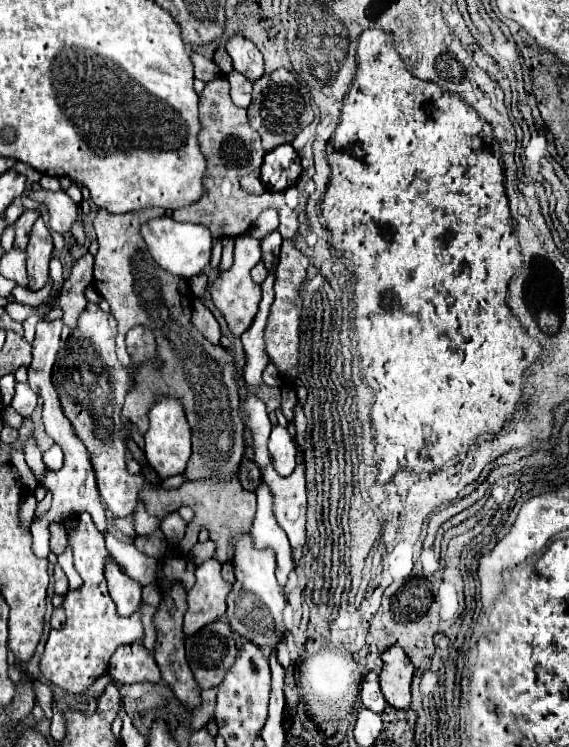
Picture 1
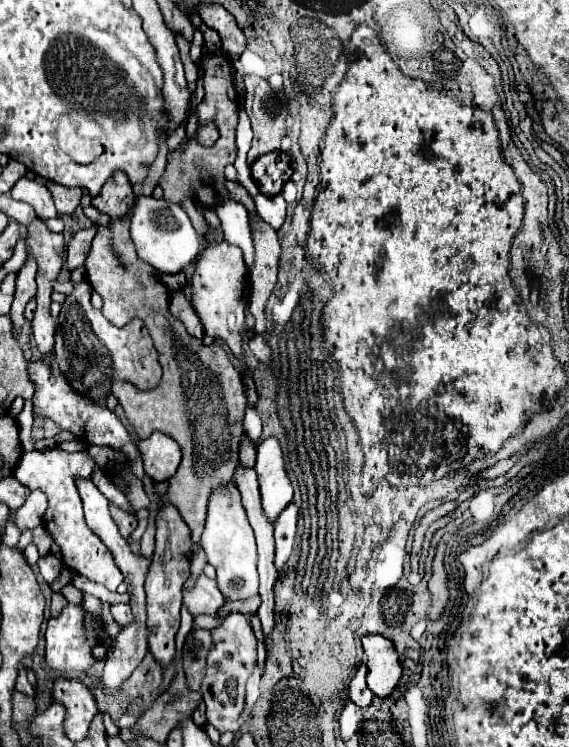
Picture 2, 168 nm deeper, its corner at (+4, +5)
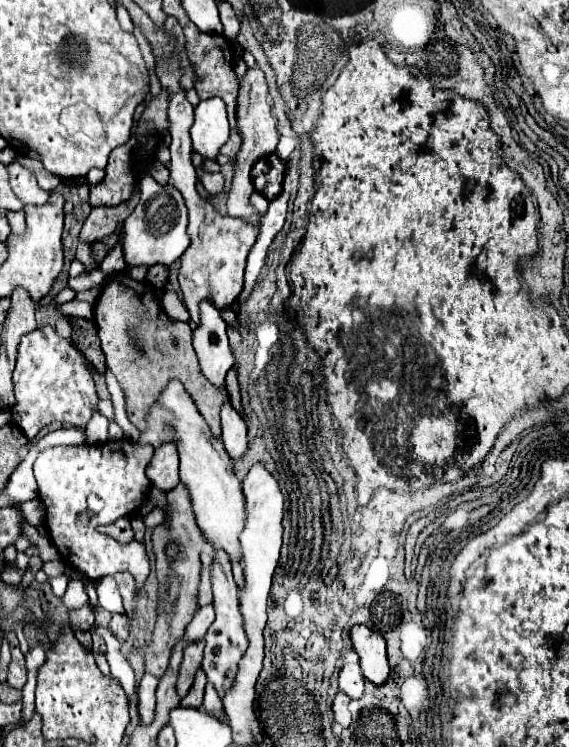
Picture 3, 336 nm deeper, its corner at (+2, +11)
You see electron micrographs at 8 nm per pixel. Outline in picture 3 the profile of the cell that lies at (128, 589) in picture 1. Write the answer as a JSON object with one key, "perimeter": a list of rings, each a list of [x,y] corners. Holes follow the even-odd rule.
{"perimeter":[[[115,613],[111,617],[111,623],[109,623],[109,629],[115,633],[115,637],[123,643],[129,635],[129,617],[125,613]]]}

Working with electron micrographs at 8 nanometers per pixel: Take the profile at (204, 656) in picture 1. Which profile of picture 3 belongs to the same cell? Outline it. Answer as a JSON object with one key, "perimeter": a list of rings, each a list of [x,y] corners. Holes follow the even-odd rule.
{"perimeter":[[[193,641],[185,647],[185,655],[183,655],[183,663],[181,663],[181,671],[179,671],[179,679],[177,679],[177,691],[181,693],[181,697],[185,697],[193,685],[195,673],[201,667],[201,659],[203,659],[203,649],[205,649],[205,641]]]}

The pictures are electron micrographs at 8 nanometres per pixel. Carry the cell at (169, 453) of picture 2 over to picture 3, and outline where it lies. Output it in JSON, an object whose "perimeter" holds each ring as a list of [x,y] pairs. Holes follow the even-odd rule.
{"perimeter":[[[167,441],[155,449],[153,459],[147,467],[147,477],[153,487],[169,491],[179,481],[179,453],[175,443]]]}

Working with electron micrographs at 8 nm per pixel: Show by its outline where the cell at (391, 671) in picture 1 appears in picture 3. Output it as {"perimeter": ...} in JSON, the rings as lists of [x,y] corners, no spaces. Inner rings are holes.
{"perimeter":[[[367,625],[351,627],[353,649],[361,659],[361,669],[367,681],[383,685],[389,679],[391,665],[387,659],[387,643],[381,633],[369,629]]]}

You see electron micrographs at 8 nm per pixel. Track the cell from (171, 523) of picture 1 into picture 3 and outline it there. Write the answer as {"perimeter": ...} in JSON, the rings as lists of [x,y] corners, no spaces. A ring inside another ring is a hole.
{"perimeter":[[[169,381],[165,387],[161,399],[157,405],[153,405],[149,417],[149,427],[139,437],[139,445],[161,445],[165,441],[173,441],[179,451],[179,471],[181,479],[191,489],[193,495],[193,511],[197,515],[197,525],[201,527],[205,539],[213,545],[215,551],[225,551],[229,555],[229,561],[237,561],[243,565],[243,555],[239,547],[239,533],[245,527],[245,497],[241,489],[241,481],[235,477],[233,461],[225,453],[225,447],[221,441],[213,439],[209,433],[209,427],[205,425],[205,419],[201,413],[197,413],[197,407],[193,405],[193,399],[185,395],[185,389],[179,381]],[[169,427],[175,429],[175,433],[169,433]]]}

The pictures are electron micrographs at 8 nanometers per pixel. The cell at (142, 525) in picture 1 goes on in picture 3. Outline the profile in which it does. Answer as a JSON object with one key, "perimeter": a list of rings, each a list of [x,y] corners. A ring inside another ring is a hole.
{"perimeter":[[[127,439],[107,441],[101,445],[57,445],[43,451],[33,463],[33,473],[39,485],[39,499],[45,505],[45,525],[51,541],[55,543],[61,559],[81,571],[89,579],[101,579],[105,575],[115,575],[119,571],[129,571],[137,579],[137,589],[145,583],[149,575],[149,559],[143,543],[119,543],[107,533],[101,533],[99,527],[115,523],[119,517],[131,515],[135,509],[139,511],[141,503],[147,499],[151,483],[145,475],[145,469],[151,461],[153,447],[141,447]]]}

